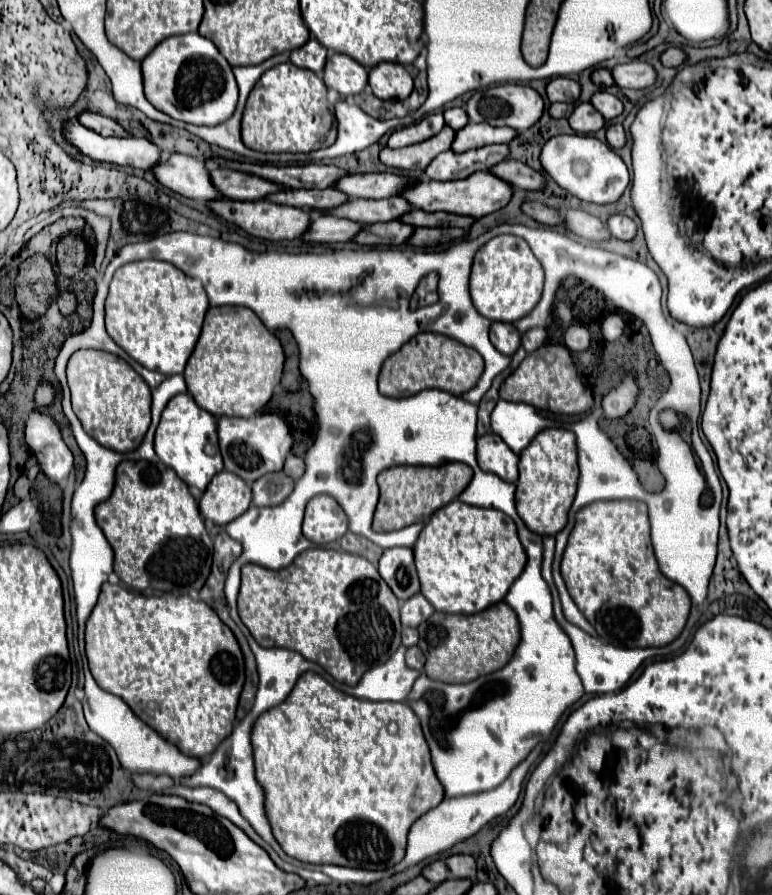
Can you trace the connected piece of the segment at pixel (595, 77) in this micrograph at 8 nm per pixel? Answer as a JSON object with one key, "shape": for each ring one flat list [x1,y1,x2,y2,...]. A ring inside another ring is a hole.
{"shape":[[594,70,592,72,592,82,598,86,598,88,610,88,612,84,614,84,614,80,612,80,612,76,610,76,610,72,608,70]]}

